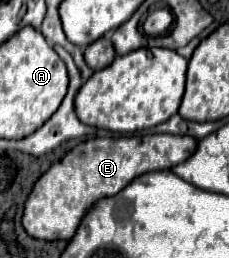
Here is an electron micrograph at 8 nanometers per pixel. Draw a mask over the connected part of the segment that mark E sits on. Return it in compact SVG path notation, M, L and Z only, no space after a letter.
M137 135L137 137L105 137L89 139L75 145L63 159L53 163L33 185L21 217L27 235L43 241L71 239L83 215L101 197L117 195L131 179L161 169L173 169L189 159L197 149L197 141L189 135Z

